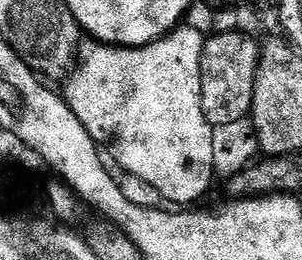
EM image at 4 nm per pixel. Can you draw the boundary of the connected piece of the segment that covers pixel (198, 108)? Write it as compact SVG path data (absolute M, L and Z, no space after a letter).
M179 27L172 33L167 33L164 37L159 37L151 45L141 47L115 47L113 45L103 45L101 43L90 43L90 46L83 48L80 53L80 60L76 65L76 72L69 76L70 84L64 92L64 100L70 106L70 110L84 123L86 130L92 134L94 140L101 143L112 156L118 160L118 165L122 168L123 174L130 174L139 179L144 179L151 187L156 187L163 202L175 201L175 206L190 207L193 201L198 201L210 189L210 184L216 181L214 171L214 156L212 155L212 139L214 138L214 129L209 119L204 115L202 106L202 46L204 37L201 37L194 29Z

